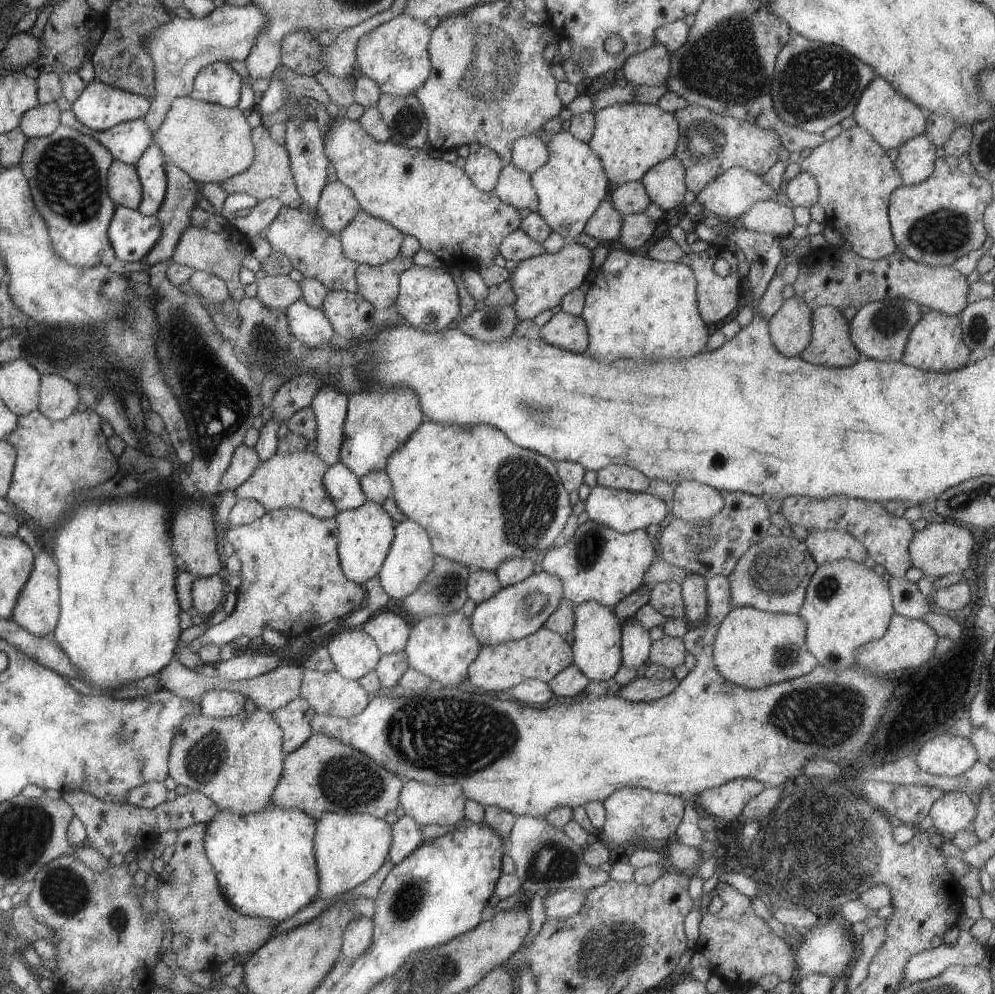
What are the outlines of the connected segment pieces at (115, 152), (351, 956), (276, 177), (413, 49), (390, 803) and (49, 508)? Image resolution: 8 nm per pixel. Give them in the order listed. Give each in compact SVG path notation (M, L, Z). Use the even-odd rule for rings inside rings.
M68 110L60 111L60 124L94 138L111 153L113 159L128 165L134 165L143 151L153 144L152 130L144 117L116 124L104 131L94 131L82 125Z
M359 915L351 921L342 934L339 959L352 963L364 955L371 944L373 930L374 924L371 919Z
M262 124L250 130L254 146L253 162L241 174L226 178L220 182L221 188L230 195L233 193L247 193L253 195L259 202L265 198L277 198L286 207L297 209L302 199L296 191L296 184L290 169L288 154L284 145L271 140L267 129Z
M407 13L395 15L373 27L373 30L358 38L355 49L358 66L355 74L372 78L381 93L397 97L413 94L432 71L427 52L431 31L424 21Z
M312 733L297 750L284 755L282 773L271 801L283 808L302 810L315 822L326 812L338 815L369 813L383 819L387 812L397 808L403 782L351 745Z
M77 408L60 421L49 420L37 409L18 417L16 428L3 438L16 452L7 502L39 524L61 524L79 490L107 481L120 467L107 449L107 438L99 426L101 421L87 408Z

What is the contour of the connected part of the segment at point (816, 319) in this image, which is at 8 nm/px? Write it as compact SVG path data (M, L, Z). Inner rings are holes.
M823 305L812 310L812 333L799 358L821 366L853 366L862 357L849 338L842 310Z

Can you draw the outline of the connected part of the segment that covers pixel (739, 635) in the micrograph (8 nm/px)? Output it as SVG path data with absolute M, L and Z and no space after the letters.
M741 605L722 618L712 641L712 661L729 682L746 689L760 689L806 675L817 665L807 650L806 624L797 614L770 613Z

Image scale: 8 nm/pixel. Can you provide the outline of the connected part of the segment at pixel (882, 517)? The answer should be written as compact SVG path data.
M833 495L829 498L811 498L805 496L785 497L781 504L781 514L789 525L797 524L810 530L842 530L852 534L866 548L875 564L881 564L891 577L903 577L912 566L908 553L908 544L914 530L903 517L889 514L880 502L871 502L845 495Z

